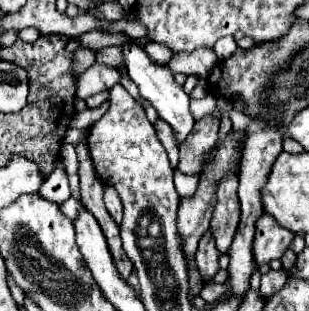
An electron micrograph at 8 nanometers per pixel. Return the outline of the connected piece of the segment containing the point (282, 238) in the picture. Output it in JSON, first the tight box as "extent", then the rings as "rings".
{"extent":[253,214,293,266],"rings":[[[263,214],[257,220],[257,232],[255,232],[255,244],[253,244],[253,256],[257,258],[257,266],[263,262],[271,262],[275,258],[281,258],[283,252],[293,242],[293,232],[283,228],[271,214]]]}

